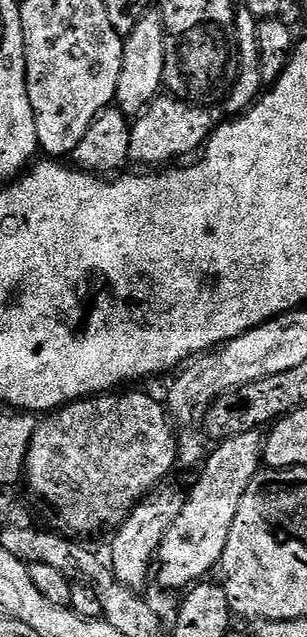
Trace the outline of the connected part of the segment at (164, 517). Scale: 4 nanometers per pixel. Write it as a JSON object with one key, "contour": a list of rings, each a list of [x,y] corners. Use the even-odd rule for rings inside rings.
{"contour":[[[171,482],[163,483],[161,486],[149,492],[144,499],[135,504],[133,510],[128,513],[126,519],[117,525],[114,541],[110,544],[110,556],[108,563],[113,568],[116,578],[124,582],[124,586],[135,590],[145,589],[145,584],[152,580],[152,569],[158,559],[158,551],[168,534],[172,530],[172,522],[180,518],[184,510],[184,502],[187,498],[185,491],[181,492]]]}

